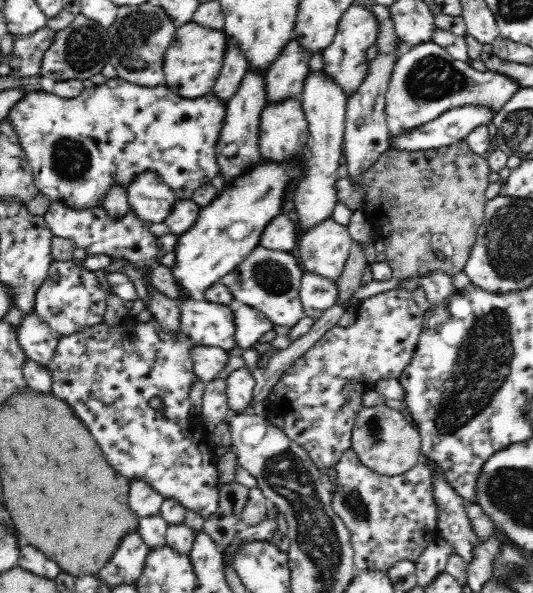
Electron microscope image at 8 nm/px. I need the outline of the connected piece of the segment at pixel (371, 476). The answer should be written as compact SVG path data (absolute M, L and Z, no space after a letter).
M350 449L334 464L334 469L336 470L336 481L334 481L336 489L331 493L332 510L349 529L354 565L358 573L383 571L386 574L398 561L411 561L415 564L426 546L433 544L437 538L438 507L432 497L432 476L424 461L421 460L413 469L404 473L404 476L380 476L362 464Z

